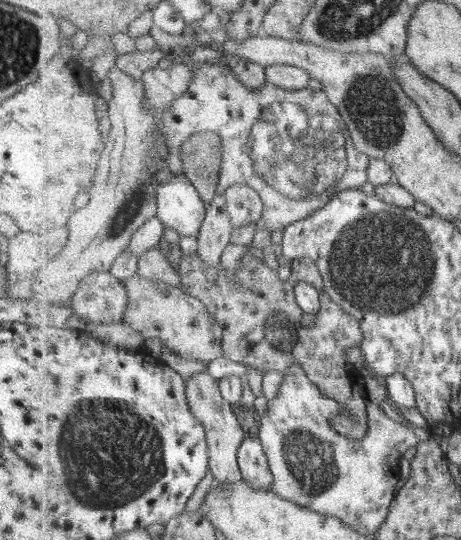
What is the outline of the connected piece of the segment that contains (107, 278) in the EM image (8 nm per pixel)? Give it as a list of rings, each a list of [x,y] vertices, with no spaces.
[[[96,269],[81,281],[70,306],[92,325],[121,321],[127,304],[123,282],[109,270]]]

